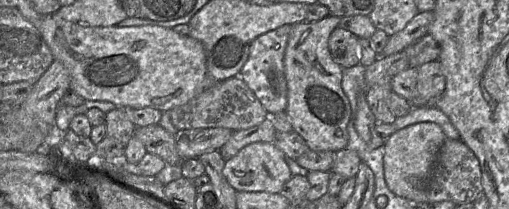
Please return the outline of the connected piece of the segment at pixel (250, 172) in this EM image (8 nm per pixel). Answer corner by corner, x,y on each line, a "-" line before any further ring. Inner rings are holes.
255,142
242,148
225,161
223,175
237,192
280,193
284,184
293,176
286,163
286,156
272,142

